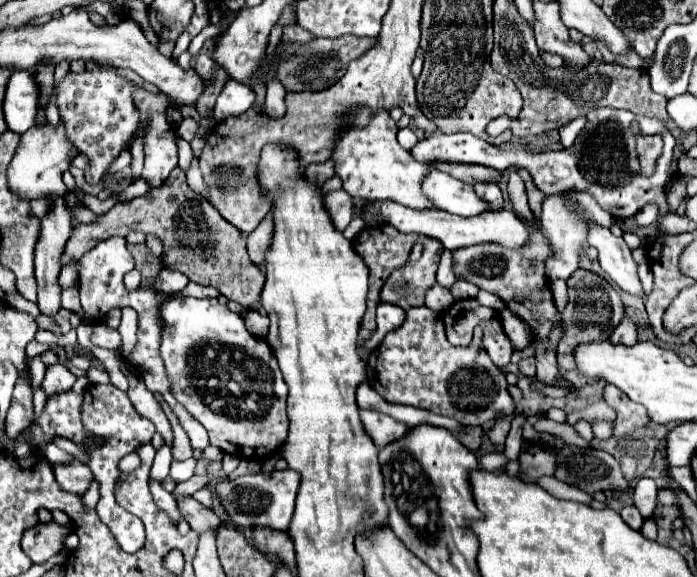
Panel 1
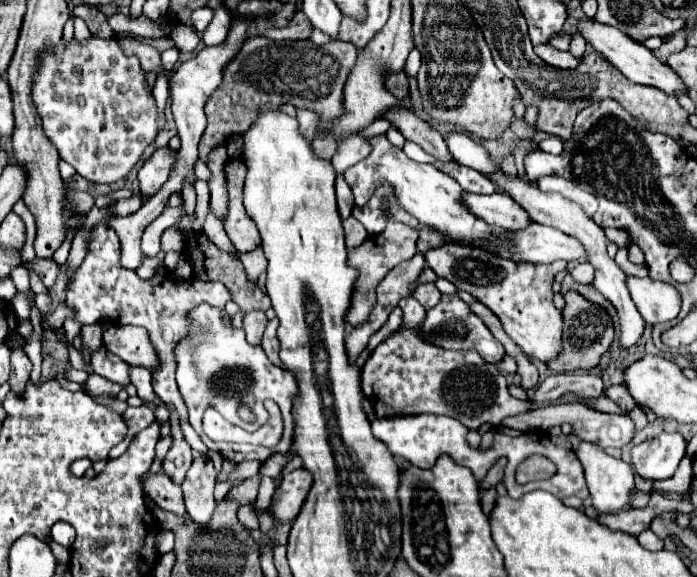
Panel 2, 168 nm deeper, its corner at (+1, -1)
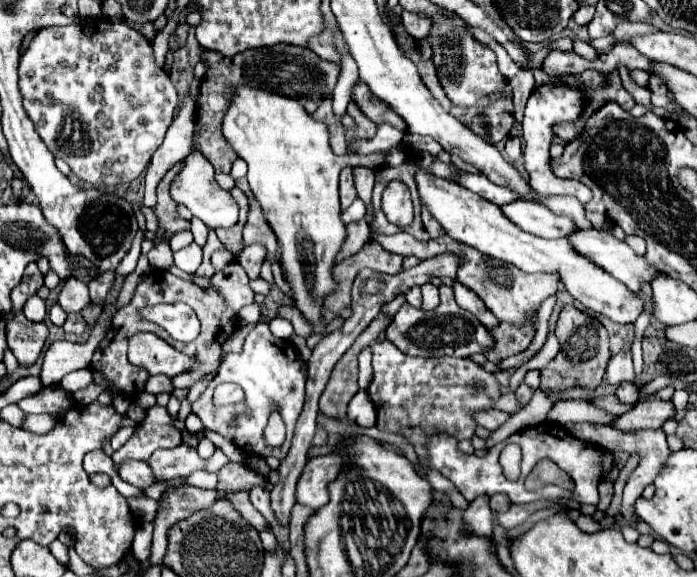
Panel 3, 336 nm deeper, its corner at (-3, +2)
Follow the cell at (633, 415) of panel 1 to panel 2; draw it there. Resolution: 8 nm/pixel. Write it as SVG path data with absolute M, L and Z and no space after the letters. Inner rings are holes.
M608 387L604 393L624 411L630 411L636 407L636 403L634 403L634 399L630 399L630 393L626 391L626 387Z

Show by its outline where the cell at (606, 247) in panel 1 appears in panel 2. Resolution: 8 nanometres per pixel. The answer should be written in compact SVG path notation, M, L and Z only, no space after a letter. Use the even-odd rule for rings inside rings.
M626 275L626 287L636 309L650 325L672 321L680 313L680 295L668 283Z

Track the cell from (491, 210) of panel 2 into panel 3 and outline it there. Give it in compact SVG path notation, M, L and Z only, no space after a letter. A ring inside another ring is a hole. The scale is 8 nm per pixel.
M516 200L502 208L502 212L506 212L506 216L510 216L510 220L514 220L514 224L518 224L524 232L540 238L568 238L580 230L572 218L558 216L544 204L532 200Z

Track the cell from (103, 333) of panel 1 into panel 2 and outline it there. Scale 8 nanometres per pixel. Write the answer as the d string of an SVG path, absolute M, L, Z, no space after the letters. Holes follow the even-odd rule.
M112 325L104 331L104 347L128 365L140 365L146 369L158 367L158 357L154 355L154 347L150 347L150 339L142 327Z

